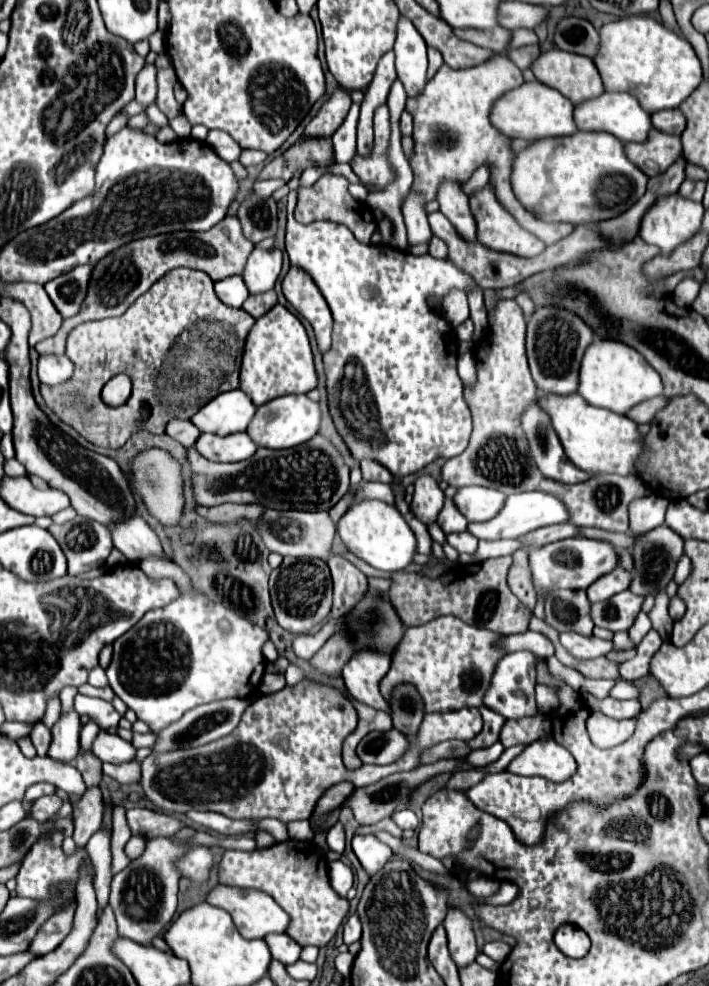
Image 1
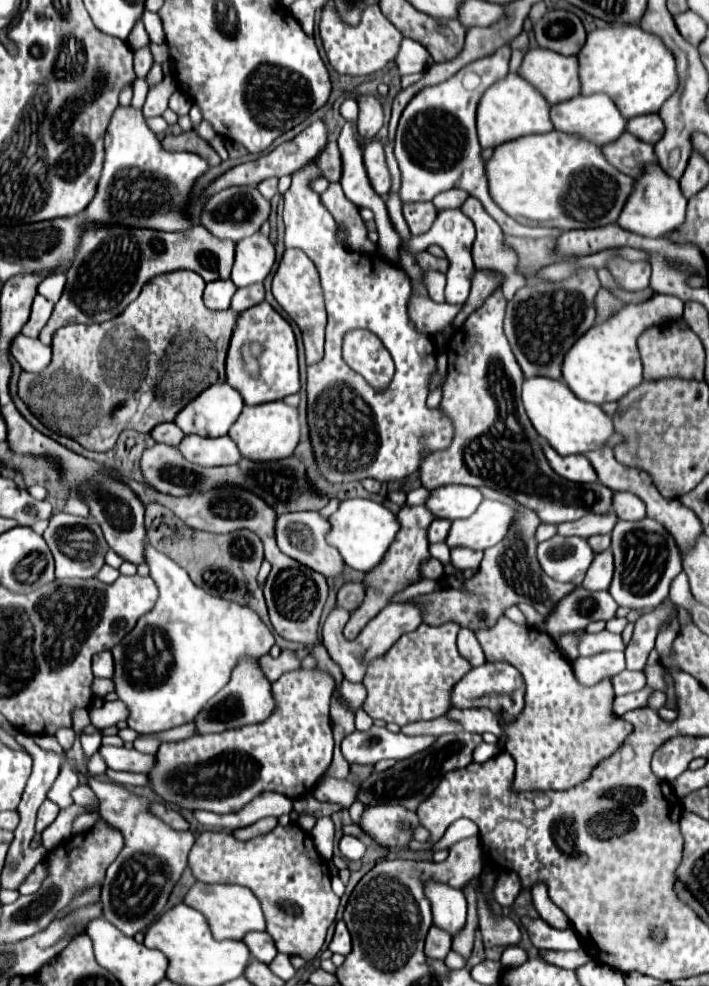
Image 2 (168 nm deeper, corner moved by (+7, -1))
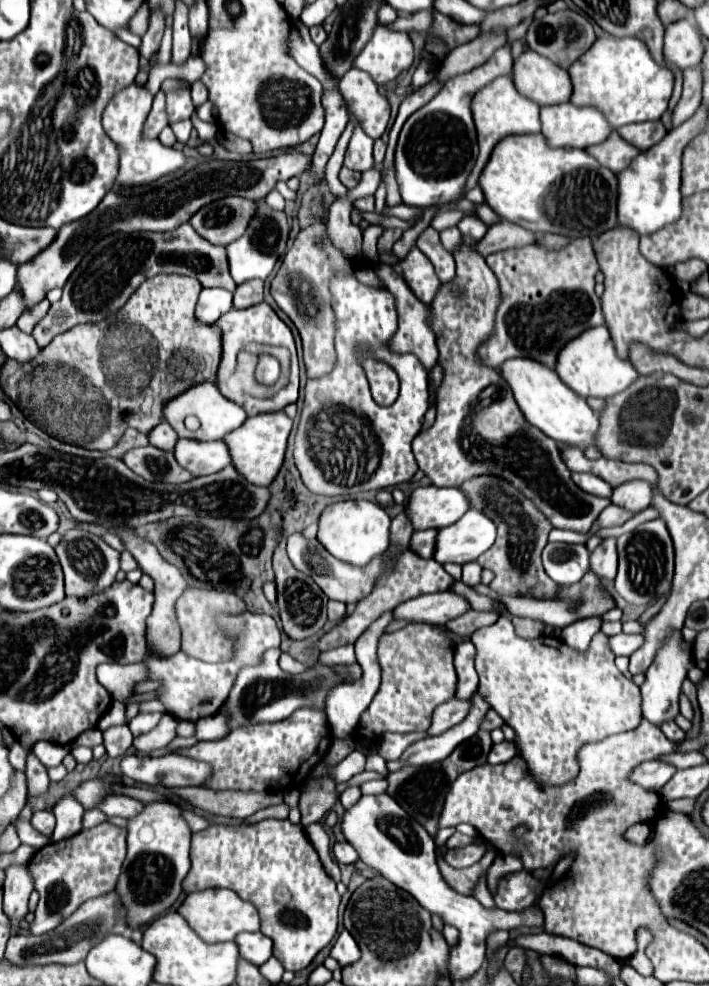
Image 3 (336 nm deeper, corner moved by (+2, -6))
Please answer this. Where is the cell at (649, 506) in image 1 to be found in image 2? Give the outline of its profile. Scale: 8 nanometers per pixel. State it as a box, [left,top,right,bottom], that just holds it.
[613,491,645,521]

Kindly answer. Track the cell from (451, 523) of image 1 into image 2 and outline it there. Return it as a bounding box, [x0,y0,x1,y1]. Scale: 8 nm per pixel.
[429,519,451,543]

